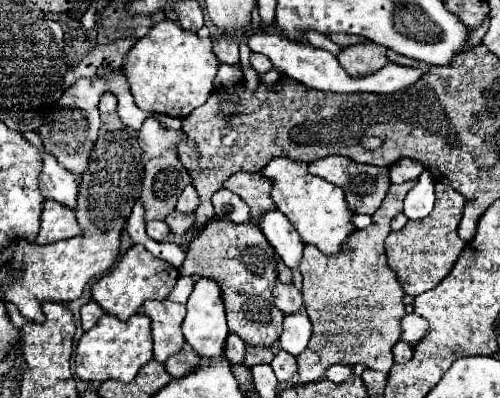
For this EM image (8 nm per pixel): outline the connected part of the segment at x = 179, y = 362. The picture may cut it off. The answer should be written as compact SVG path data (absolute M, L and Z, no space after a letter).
M184 344L184 348L180 352L176 352L172 358L168 358L168 362L164 366L172 378L184 378L202 364L200 360L202 360L202 356L196 350L192 350L190 344Z

